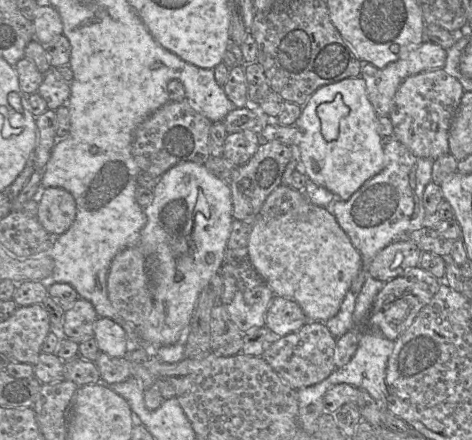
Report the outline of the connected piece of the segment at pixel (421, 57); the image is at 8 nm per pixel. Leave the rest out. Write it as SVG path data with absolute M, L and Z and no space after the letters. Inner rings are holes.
M424 40L420 45L410 48L402 57L389 63L384 68L380 69L369 62L361 61L361 77L365 81L367 96L376 114L379 117L389 115L395 93L405 78L420 72L443 69L446 62L446 51L447 49Z

